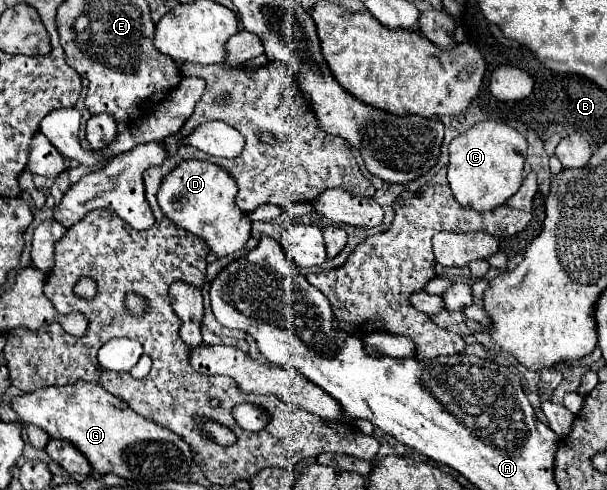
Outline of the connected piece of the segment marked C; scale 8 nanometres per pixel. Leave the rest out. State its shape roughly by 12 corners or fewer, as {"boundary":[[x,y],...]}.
{"boundary":[[481,121],[449,145],[455,201],[479,213],[521,187],[525,137]]}

